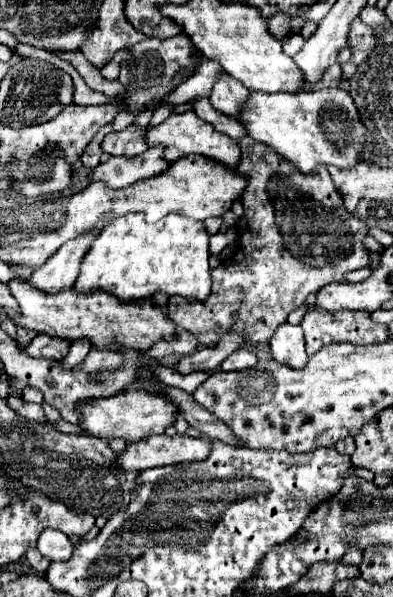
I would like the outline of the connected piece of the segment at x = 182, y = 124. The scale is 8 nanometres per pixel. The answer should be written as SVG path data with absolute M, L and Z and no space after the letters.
M192 110L182 112L182 114L172 114L168 120L164 120L160 126L148 130L148 144L150 146L164 146L164 158L170 162L194 152L194 154L204 154L206 158L214 158L216 162L236 168L240 164L240 146L236 140L228 138L226 134L220 134L210 122L204 122L198 118Z

